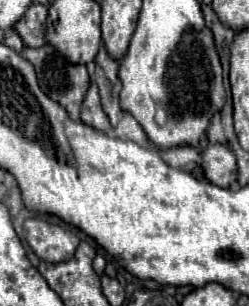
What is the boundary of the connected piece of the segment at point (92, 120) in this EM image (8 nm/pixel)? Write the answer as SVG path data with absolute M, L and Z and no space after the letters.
M92 82L90 84L90 90L82 102L82 122L100 130L100 132L106 132L110 134L112 132L112 126L110 126L110 120L106 116L106 112L102 110L100 106L100 96L98 96L98 86Z

